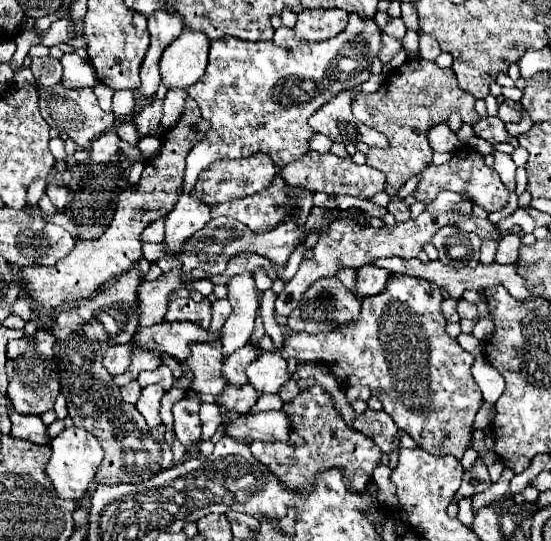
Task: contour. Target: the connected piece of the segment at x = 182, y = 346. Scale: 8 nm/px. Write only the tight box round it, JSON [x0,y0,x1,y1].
[134,321,222,361]

